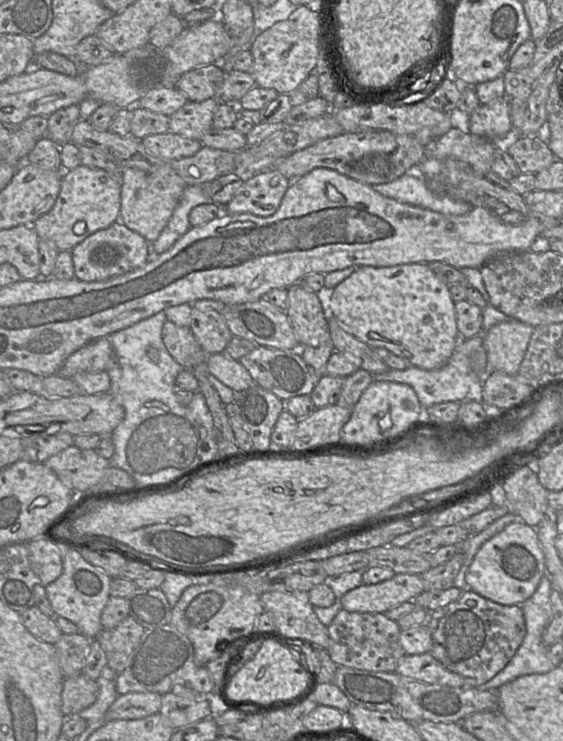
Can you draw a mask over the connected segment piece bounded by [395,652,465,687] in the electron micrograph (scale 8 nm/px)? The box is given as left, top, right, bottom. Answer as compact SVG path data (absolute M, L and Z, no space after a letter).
M430 653L419 655L404 655L399 661L395 672L428 684L462 687L465 679L446 669Z

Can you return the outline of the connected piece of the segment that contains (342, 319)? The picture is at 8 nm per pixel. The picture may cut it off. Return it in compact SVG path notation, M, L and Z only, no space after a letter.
M409 263L391 267L359 266L332 291L327 291L329 315L356 339L371 348L385 348L405 359L410 366L422 370L435 370L444 366L462 340L459 335L455 303L449 286L430 269L428 263Z

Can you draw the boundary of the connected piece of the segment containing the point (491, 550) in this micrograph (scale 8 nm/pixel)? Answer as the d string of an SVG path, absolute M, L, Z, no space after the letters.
M511 523L487 540L475 554L465 576L471 591L501 605L519 605L536 591L545 575L544 554L533 528Z

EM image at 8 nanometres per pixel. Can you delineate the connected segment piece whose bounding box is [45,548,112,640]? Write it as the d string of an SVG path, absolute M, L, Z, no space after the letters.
M69 548L63 555L62 565L61 575L45 586L51 607L55 614L73 622L80 634L93 640L103 629L100 620L101 613L110 598L112 577L88 563L75 549Z

